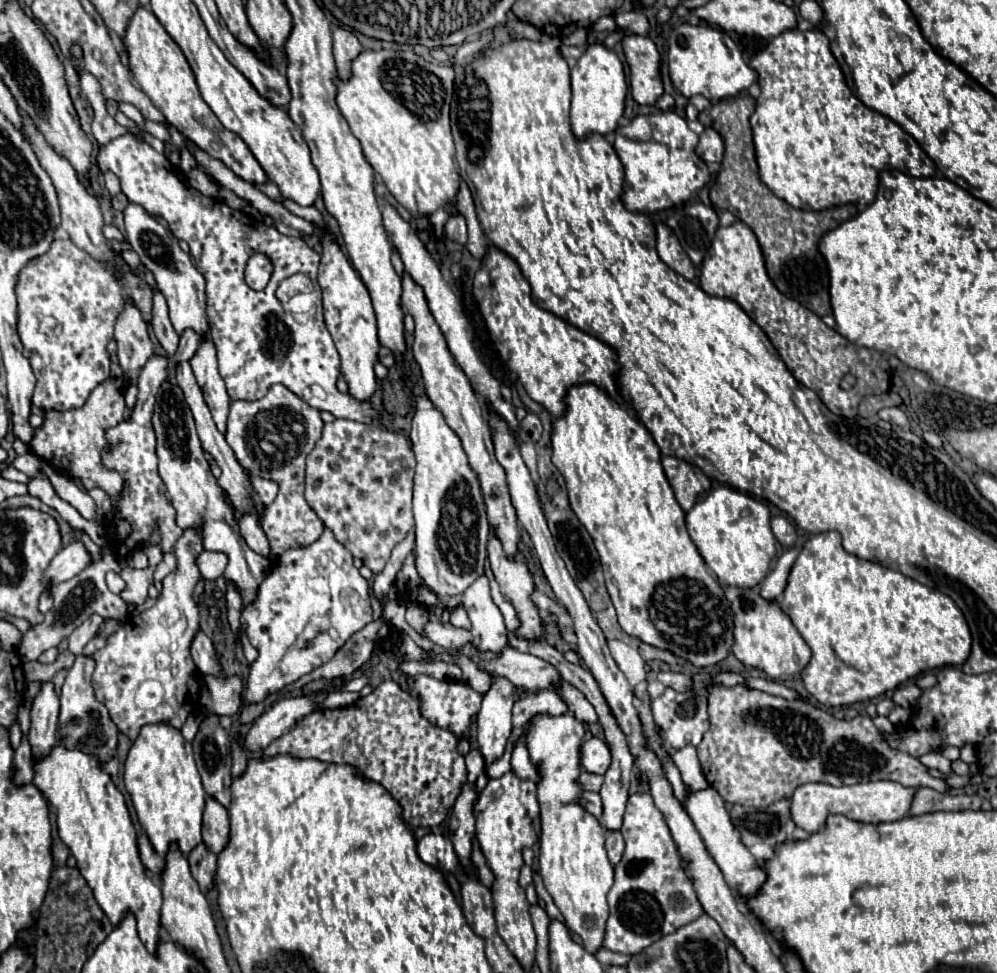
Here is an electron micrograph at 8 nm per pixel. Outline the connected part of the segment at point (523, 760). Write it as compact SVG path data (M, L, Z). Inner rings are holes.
M529 723L523 725L521 735L513 741L511 751L511 771L527 781L537 783L537 769L533 769L533 761L529 761L529 751L525 749L525 729L529 729Z

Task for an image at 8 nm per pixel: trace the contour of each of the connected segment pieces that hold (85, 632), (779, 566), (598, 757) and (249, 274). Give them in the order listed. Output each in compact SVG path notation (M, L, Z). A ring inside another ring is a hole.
M93 615L93 617L87 619L81 627L77 627L77 629L69 635L69 639L67 639L67 641L69 641L67 651L71 651L73 655L79 655L79 653L83 651L83 647L97 635L101 623L103 623L103 619L101 619L99 615Z
M787 549L781 557L777 557L775 567L771 573L765 577L763 585L759 587L761 597L767 601L777 601L781 593L785 591L785 581L789 579L789 569L793 567L793 561L797 559L797 549Z
M593 737L589 741L583 741L581 745L581 767L589 773L603 775L609 769L611 753L605 741Z
M253 253L253 257L249 257L245 267L247 285L255 291L261 291L269 283L271 275L273 275L273 263L269 261L269 257L265 257L263 253Z

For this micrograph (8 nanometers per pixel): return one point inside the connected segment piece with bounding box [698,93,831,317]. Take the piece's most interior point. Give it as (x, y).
(794, 266)

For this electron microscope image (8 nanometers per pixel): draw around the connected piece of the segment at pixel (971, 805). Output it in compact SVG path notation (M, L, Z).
M919 787L909 815L925 815L925 813L933 813L933 811L967 811L967 809L981 809L981 797L979 795L967 795L967 793L959 793L959 795L943 795L935 789L929 787Z

